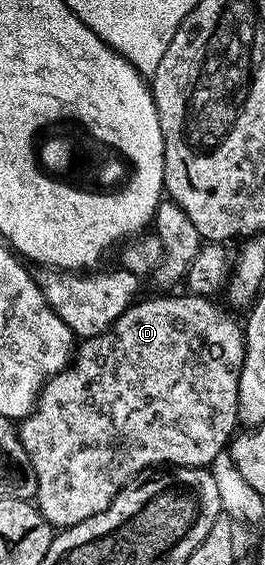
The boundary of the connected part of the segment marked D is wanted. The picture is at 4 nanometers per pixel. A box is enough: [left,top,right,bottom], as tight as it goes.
[17,295,245,530]

